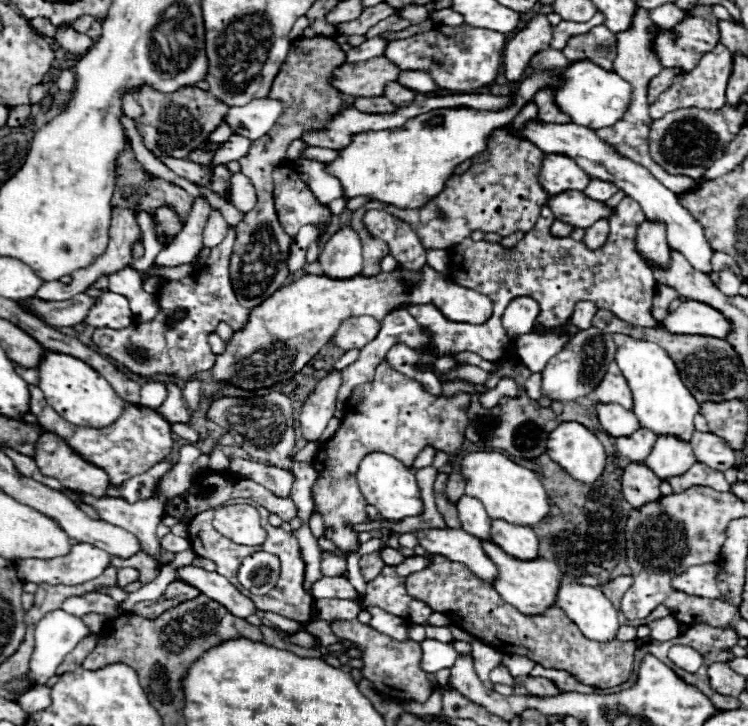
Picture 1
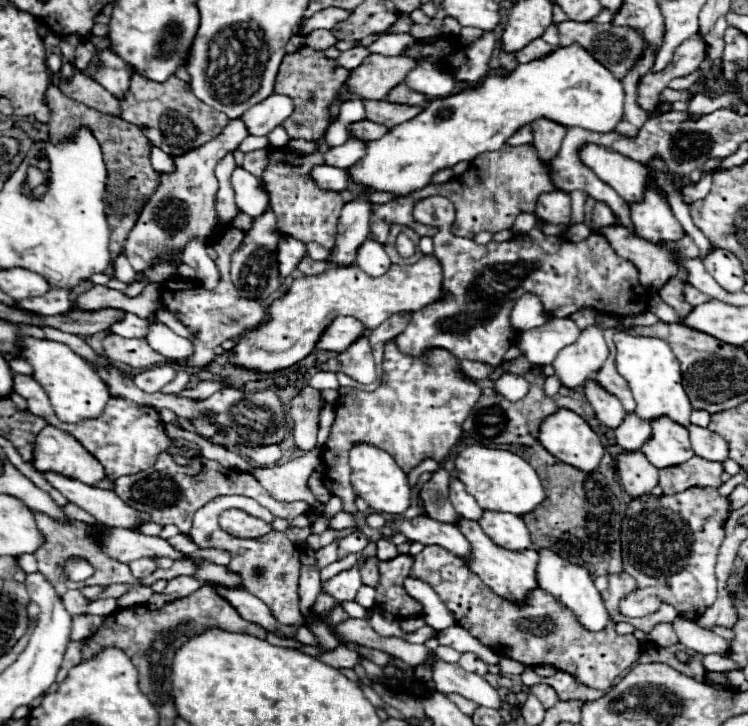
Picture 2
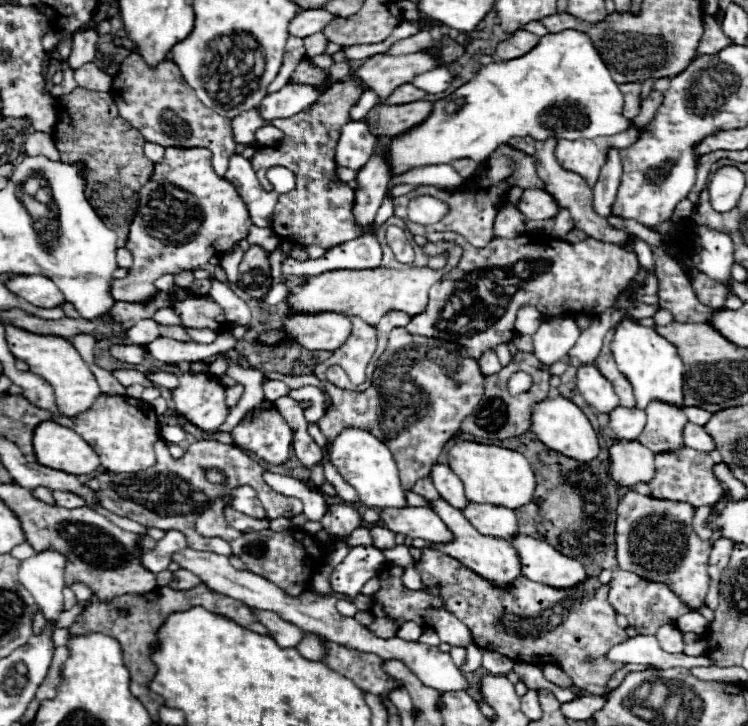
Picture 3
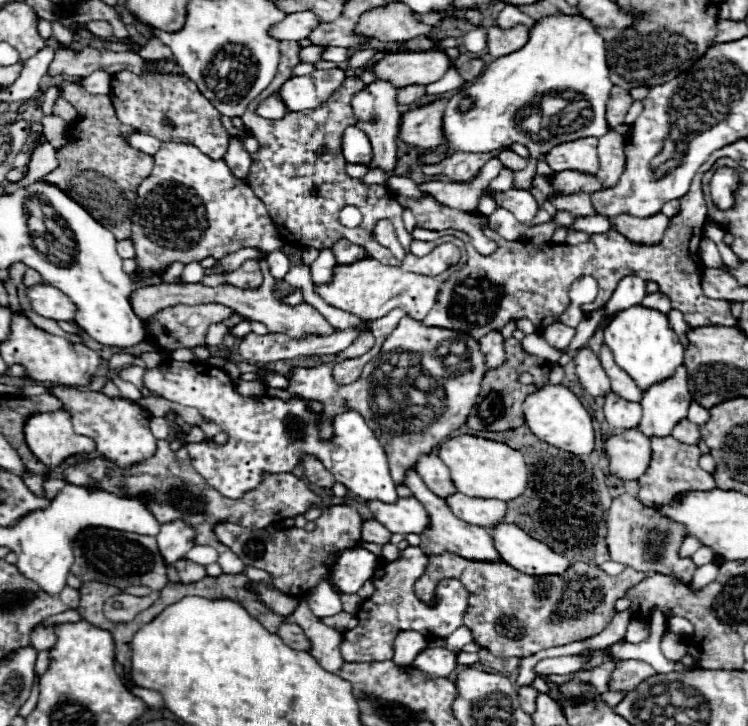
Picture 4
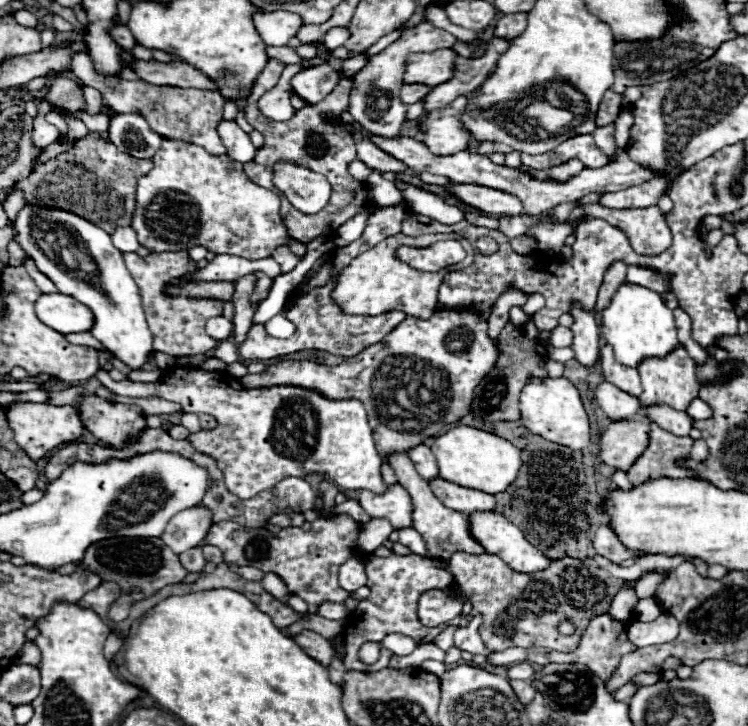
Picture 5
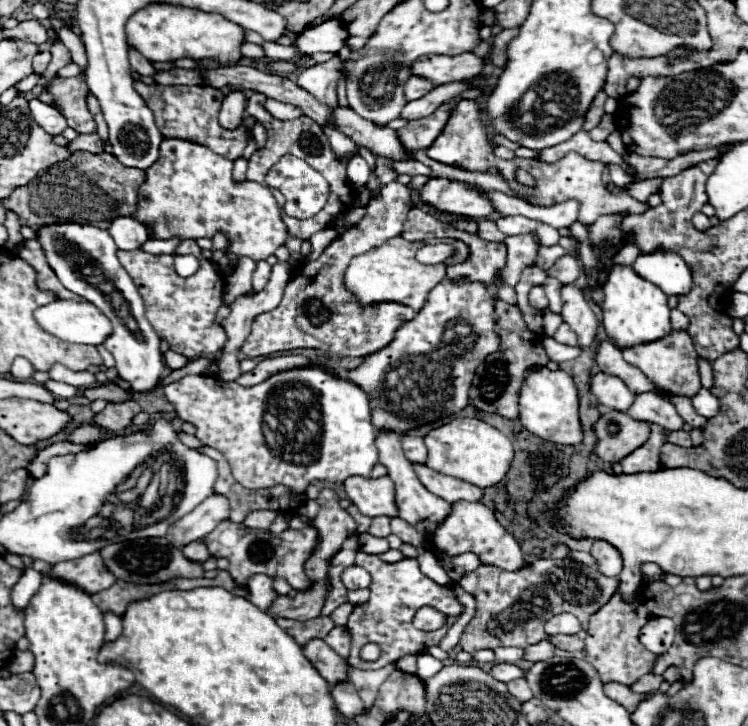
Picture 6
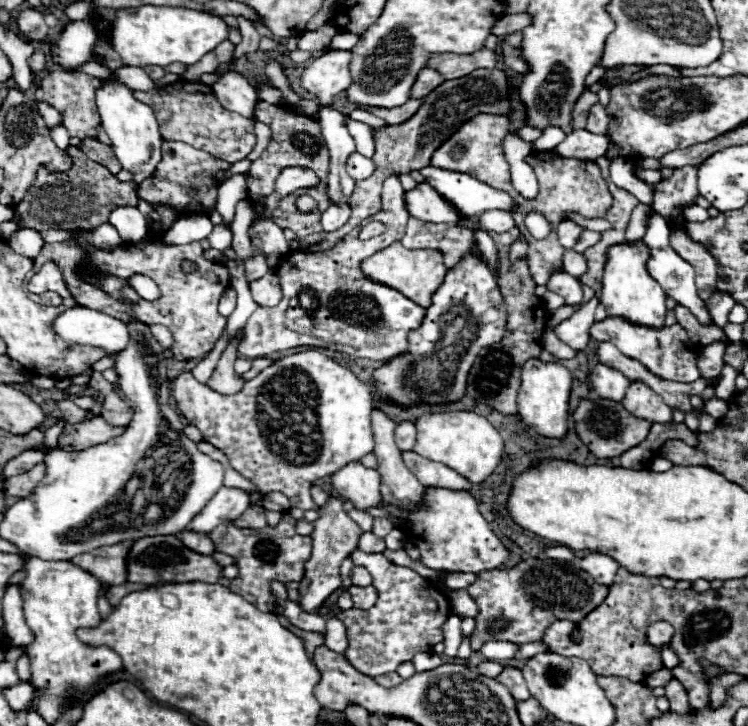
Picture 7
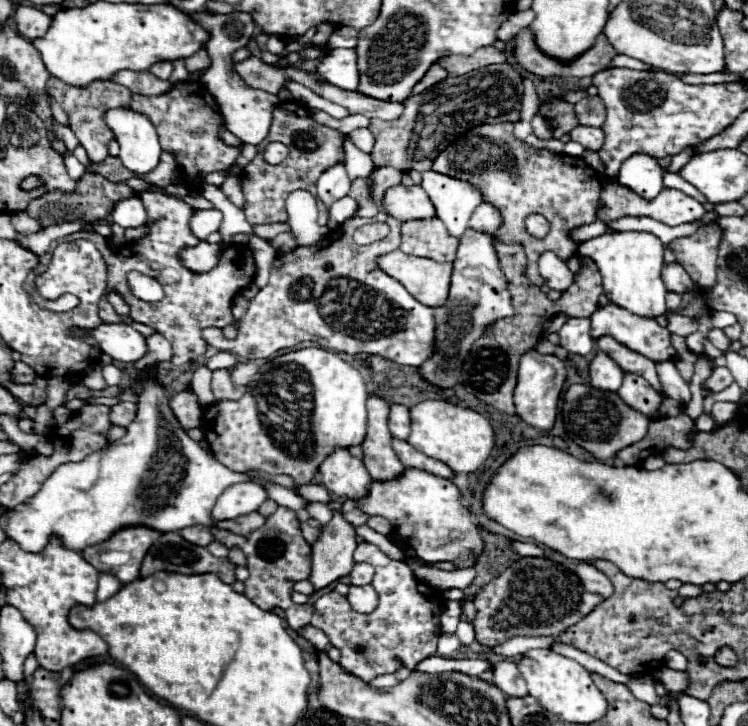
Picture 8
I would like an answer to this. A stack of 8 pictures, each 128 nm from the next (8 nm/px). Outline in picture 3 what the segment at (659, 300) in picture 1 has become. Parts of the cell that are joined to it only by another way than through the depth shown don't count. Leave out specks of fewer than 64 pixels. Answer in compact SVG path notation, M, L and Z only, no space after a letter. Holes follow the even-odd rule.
M698 274L694 278L694 294L700 304L704 304L708 308L720 308L720 306L724 306L726 286L718 284L716 280L712 280L704 274Z

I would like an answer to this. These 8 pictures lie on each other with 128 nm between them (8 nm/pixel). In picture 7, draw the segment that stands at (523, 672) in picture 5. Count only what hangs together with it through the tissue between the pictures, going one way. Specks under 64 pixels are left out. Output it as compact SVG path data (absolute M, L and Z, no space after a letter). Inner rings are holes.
M484 662L484 664L480 664L476 670L478 670L480 674L484 674L484 676L488 676L488 678L498 678L500 672L504 670L504 666L498 664L498 662Z

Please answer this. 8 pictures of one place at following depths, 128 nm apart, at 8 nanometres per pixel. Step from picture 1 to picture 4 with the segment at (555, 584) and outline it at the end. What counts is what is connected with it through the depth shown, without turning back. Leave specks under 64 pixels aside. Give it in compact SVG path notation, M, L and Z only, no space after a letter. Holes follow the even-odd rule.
M408 472L406 474L406 486L410 488L410 492L424 504L424 508L428 510L430 514L430 522L432 526L426 528L422 532L422 544L420 548L430 556L430 554L460 554L462 558L468 558L468 560L476 560L476 562L494 562L494 560L502 560L498 550L494 548L494 540L490 536L490 532L482 526L474 526L474 524L468 524L464 520L460 520L452 510L450 506L438 498L434 492L428 490L428 486L422 482L422 478L416 474L416 472Z

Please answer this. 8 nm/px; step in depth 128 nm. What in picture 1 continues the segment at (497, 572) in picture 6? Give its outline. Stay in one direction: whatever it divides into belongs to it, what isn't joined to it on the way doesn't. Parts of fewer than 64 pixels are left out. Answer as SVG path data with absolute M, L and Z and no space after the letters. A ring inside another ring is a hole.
M436 554L428 556L434 558L434 564L422 572L410 574L406 578L406 590L412 598L428 604L434 612L446 614L454 626L492 644L504 654L528 656L546 668L566 670L586 686L612 688L630 680L634 670L634 642L588 640L558 606L538 616L526 616L512 604L506 604L492 584L476 578L466 566Z

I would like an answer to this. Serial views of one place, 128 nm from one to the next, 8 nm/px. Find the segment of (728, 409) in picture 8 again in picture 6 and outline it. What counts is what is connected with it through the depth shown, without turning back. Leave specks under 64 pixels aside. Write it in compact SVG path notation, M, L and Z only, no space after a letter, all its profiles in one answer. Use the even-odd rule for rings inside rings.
M702 388L702 390L692 398L692 406L694 406L694 410L696 410L700 416L704 416L704 418L712 418L712 416L716 416L718 410L720 410L718 398L716 398L710 390L706 390L706 388Z

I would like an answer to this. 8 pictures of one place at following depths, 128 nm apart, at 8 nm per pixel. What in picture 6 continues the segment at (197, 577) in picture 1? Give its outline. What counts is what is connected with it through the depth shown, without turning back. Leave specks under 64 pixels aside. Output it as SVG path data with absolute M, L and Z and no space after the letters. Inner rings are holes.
M310 640L304 646L304 654L316 666L316 670L328 680L330 688L334 688L338 680L348 680L346 662L324 640Z

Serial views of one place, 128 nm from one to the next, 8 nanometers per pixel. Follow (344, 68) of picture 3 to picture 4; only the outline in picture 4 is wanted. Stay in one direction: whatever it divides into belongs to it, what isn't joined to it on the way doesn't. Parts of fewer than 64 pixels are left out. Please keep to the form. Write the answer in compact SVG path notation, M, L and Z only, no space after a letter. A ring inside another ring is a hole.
M340 68L316 70L308 76L294 76L286 80L280 88L280 98L284 100L288 112L312 109L326 102L334 90L344 82L346 72Z

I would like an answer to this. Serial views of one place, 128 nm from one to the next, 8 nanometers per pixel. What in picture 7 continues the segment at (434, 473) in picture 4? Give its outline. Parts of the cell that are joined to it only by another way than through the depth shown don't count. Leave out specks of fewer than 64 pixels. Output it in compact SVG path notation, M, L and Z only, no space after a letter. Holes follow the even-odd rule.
M402 422L396 426L396 444L402 452L410 452L416 446L416 426L410 422Z

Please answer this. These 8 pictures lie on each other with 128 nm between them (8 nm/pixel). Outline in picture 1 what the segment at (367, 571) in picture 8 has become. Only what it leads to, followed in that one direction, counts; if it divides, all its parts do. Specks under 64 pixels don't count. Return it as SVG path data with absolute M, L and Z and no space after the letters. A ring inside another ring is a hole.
M322 576L320 580L316 580L312 584L312 590L310 594L314 598L352 598L356 600L358 594L354 590L354 586L348 582L348 578L342 578L342 576ZM366 608L370 614L372 614L372 628L378 630L380 634L386 634L390 638L396 638L396 640L408 640L408 624L406 620L402 618L396 618L394 614L388 614L380 608Z

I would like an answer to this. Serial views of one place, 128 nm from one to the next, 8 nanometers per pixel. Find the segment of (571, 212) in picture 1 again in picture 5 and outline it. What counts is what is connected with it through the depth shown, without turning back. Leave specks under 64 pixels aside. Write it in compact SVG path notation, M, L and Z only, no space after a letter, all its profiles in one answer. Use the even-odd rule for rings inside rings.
M450 184L450 190L454 196L458 196L462 202L488 212L488 214L510 214L510 216L522 216L524 206L522 200L516 198L510 192L486 188L486 186L476 186L476 184Z

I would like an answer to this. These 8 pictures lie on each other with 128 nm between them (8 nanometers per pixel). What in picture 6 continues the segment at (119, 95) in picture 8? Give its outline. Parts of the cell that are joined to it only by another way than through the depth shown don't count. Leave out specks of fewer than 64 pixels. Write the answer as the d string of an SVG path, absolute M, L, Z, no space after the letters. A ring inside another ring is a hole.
M54 78L50 84L50 92L54 94L62 116L68 120L68 126L74 128L78 134L92 134L96 132L96 122L86 108L86 78Z

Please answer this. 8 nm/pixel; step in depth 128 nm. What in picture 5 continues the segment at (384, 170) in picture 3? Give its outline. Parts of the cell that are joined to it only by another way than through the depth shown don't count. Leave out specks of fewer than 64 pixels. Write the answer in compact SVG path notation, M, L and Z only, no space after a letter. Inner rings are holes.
M428 20L420 24L414 30L404 32L396 42L392 42L386 50L376 54L372 60L368 60L368 66L364 66L352 80L352 92L350 92L350 114L352 118L370 134L382 136L382 138L394 138L406 118L406 106L400 100L400 88L404 86L402 76L406 68L406 56L412 52L434 52L440 48L452 48L456 44L456 36L434 28Z

